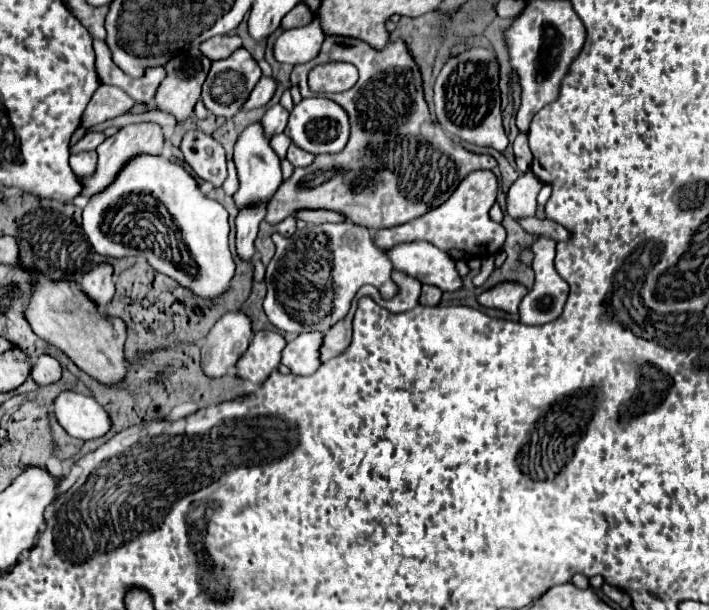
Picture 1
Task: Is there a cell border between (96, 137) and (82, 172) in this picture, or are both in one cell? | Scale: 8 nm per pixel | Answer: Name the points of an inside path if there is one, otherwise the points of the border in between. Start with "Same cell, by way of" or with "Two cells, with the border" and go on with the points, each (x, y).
Two cells, with the border (70, 155), (97, 150)

